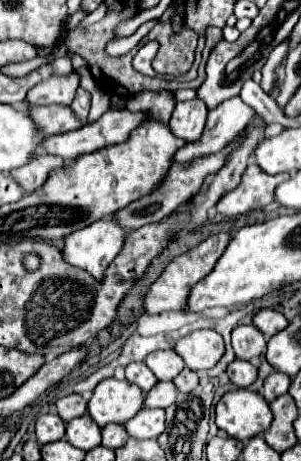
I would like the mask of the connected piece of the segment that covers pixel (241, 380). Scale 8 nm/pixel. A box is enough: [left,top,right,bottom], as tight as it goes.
[228,360,256,388]

